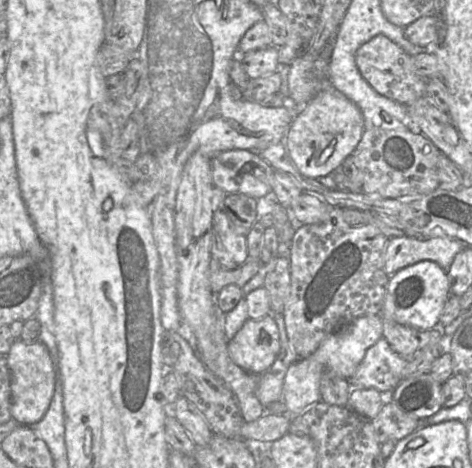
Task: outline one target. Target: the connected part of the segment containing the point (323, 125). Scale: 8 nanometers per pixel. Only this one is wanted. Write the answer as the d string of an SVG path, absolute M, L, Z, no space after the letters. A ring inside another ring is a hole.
M333 85L320 90L298 109L283 144L299 173L309 179L332 174L354 151L364 131L360 109Z

